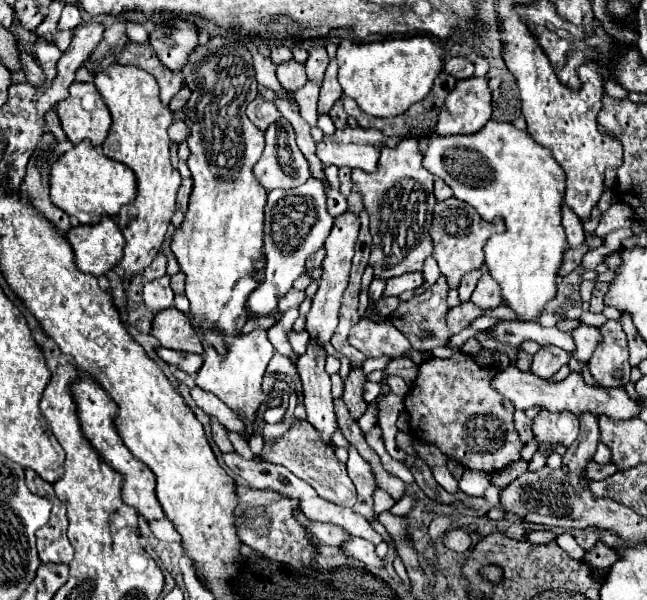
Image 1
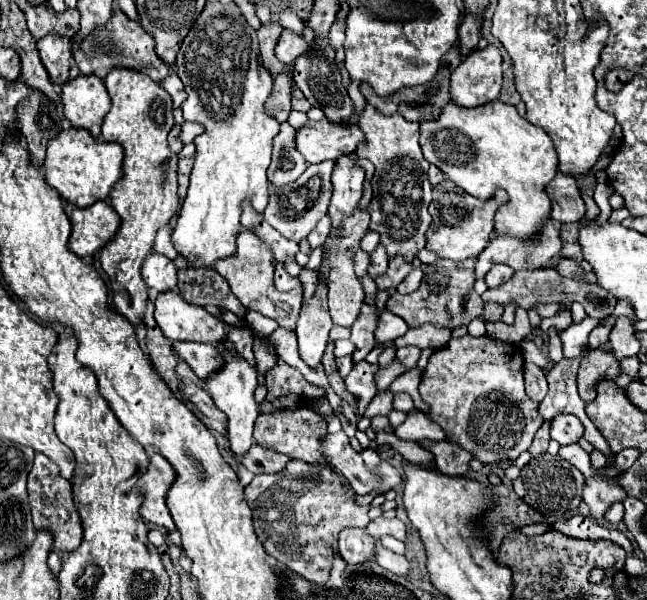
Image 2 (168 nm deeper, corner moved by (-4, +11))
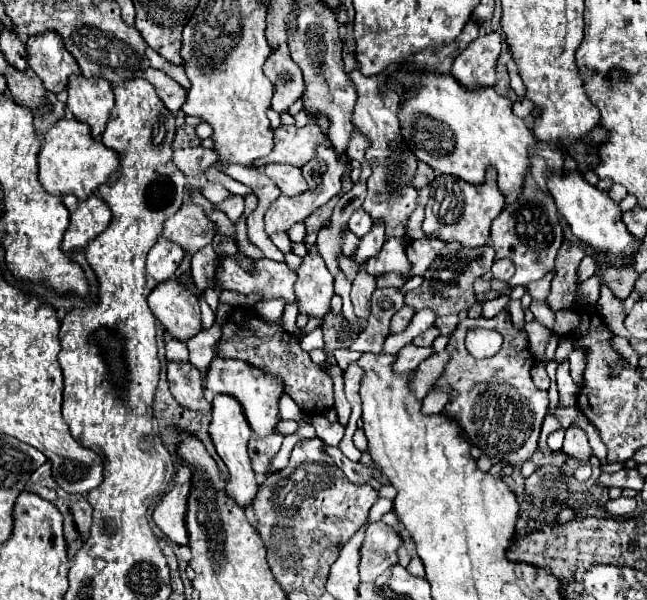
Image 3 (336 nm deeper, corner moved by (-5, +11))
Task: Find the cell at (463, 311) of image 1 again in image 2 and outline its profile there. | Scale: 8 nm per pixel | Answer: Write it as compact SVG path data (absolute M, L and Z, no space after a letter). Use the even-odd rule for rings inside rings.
M520 269L512 275L512 279L508 283L494 289L492 295L494 295L492 301L500 303L500 305L514 303L524 309L530 309L536 303L574 303L574 301L578 301L584 305L586 313L594 319L608 317L616 305L616 299L610 293L604 293L604 289L600 289L600 285L588 285L584 281L562 277L556 269L532 269L532 271Z

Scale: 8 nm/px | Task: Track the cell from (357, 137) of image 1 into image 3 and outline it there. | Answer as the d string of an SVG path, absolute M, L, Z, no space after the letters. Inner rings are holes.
M283 125L273 129L273 151L263 157L257 159L253 165L261 167L267 163L285 163L285 165L297 165L303 167L305 161L309 161L309 157L313 157L313 149L317 143L329 145L329 141L325 137L321 137L321 131L317 129L317 125L305 125L305 127L295 127L295 125Z

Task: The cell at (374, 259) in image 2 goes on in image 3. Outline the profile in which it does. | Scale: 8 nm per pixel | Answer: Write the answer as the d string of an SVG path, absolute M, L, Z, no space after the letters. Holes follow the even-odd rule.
M375 221L371 231L367 235L361 237L361 243L357 247L357 255L355 255L355 261L357 263L365 263L367 259L375 257L379 251L381 251L381 245L385 243L385 231L383 231L383 225L381 221Z

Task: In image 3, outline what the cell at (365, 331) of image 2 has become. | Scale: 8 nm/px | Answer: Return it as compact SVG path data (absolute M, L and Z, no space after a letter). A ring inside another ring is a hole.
M365 263L359 265L359 273L351 287L351 301L355 307L355 315L359 319L365 319L369 315L369 297L375 289L375 277L365 271Z

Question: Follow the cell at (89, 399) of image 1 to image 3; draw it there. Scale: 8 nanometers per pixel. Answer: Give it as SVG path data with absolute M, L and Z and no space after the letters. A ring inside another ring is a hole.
M181 465L173 489L163 497L163 501L153 511L153 521L177 545L189 543L189 535L185 529L189 489L191 489L191 469L187 465Z

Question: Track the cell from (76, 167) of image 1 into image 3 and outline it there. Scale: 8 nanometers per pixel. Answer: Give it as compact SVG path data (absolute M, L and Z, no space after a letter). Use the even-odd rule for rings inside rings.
M59 119L43 137L43 147L39 151L39 183L51 195L71 193L79 201L97 193L97 187L109 179L109 175L117 169L117 153L107 149L103 143L95 141L89 133L89 125L77 119Z

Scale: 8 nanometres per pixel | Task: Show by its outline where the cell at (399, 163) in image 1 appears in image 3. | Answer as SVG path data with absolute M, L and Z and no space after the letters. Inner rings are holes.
M353 69L349 75L357 89L357 103L353 109L353 125L361 129L363 135L371 139L371 147L365 153L365 159L369 161L373 175L367 181L367 197L363 201L363 209L373 217L373 221L383 219L385 235L387 237L405 237L405 223L413 209L417 207L417 189L411 187L413 173L417 169L417 159L401 141L401 127L397 121L397 107L399 107L399 95L395 91L395 81L387 73L379 73L373 77L365 77L359 69ZM389 85L385 91L383 87Z

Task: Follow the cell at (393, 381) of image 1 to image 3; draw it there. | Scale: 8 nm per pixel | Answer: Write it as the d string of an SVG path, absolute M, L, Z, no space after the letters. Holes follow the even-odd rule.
M429 327L425 333L417 335L417 337L413 339L413 343L419 345L419 347L429 347L429 345L433 345L433 341L435 341L437 337L439 337L439 329L437 329L437 327Z

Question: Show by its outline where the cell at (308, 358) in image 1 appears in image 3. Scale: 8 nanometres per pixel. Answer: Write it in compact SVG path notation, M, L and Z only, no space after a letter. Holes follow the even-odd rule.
M315 247L307 251L307 255L301 259L301 265L295 269L297 281L295 281L295 295L299 297L299 313L307 313L309 317L325 317L329 311L329 303L333 297L333 275L329 273L323 257Z

